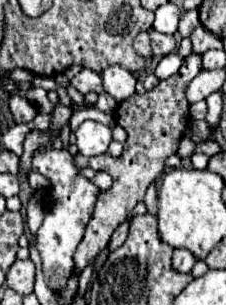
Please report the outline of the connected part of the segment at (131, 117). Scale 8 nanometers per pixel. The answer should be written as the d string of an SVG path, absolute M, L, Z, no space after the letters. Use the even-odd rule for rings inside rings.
M191 53L183 59L183 65L175 75L171 75L165 81L159 81L159 85L145 95L133 95L125 103L117 105L117 123L125 127L127 131L127 141L121 157L111 157L111 155L97 155L91 159L83 159L79 153L75 155L75 163L93 163L93 169L107 171L113 177L113 185L103 191L97 201L93 215L85 227L85 235L75 251L75 269L83 271L83 267L93 261L109 243L111 233L131 215L133 207L139 203L139 193L145 193L147 187L161 177L165 169L165 161L169 155L177 153L179 141L183 137L183 131L187 129L191 117L189 117L189 103L185 99L185 89L193 81L193 77L201 71L201 55Z

